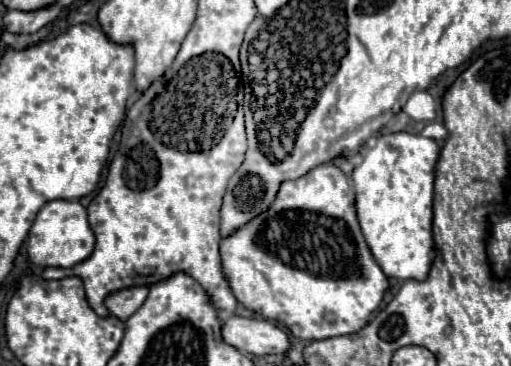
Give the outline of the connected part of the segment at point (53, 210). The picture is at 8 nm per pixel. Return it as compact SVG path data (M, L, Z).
M49 201L37 213L27 235L27 253L35 265L41 267L73 267L91 255L95 235L87 221L87 211L79 201Z

